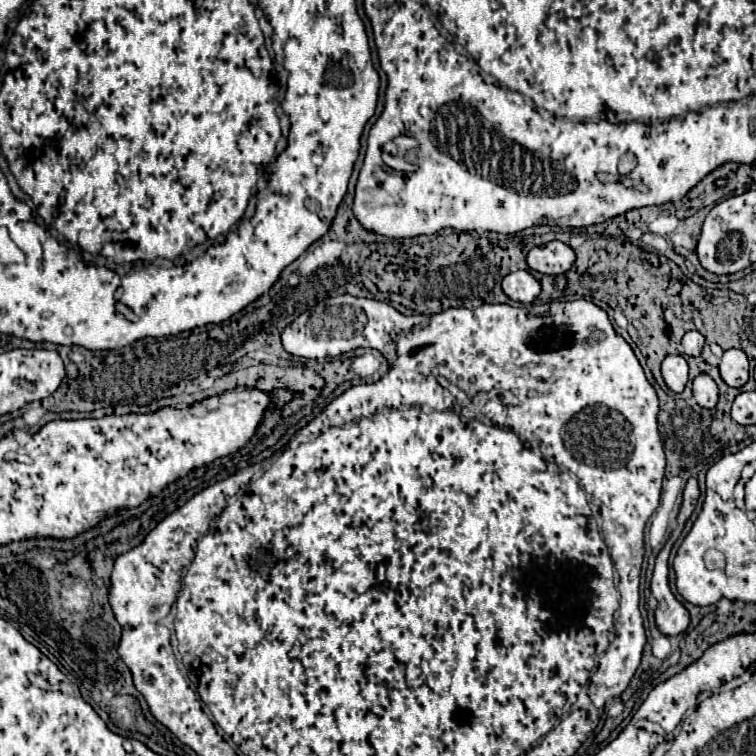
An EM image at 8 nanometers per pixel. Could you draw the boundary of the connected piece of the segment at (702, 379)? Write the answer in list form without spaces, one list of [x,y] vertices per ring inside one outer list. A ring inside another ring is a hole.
[[[699,374],[693,382],[695,382],[693,398],[697,400],[697,404],[703,408],[713,408],[717,404],[717,396],[719,396],[719,390],[717,390],[717,384],[713,382],[713,378],[709,374]]]

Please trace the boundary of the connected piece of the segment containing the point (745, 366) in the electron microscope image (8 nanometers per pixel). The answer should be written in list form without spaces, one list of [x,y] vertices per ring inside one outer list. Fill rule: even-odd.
[[[737,348],[725,350],[719,362],[719,372],[729,386],[741,388],[749,380],[749,360],[747,356],[743,356],[743,350],[737,350]]]

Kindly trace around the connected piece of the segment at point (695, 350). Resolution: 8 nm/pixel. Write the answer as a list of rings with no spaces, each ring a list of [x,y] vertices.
[[[689,330],[689,332],[683,336],[683,340],[681,340],[683,354],[687,354],[687,356],[699,356],[703,344],[705,344],[705,338],[703,338],[703,334],[699,334],[697,330]]]

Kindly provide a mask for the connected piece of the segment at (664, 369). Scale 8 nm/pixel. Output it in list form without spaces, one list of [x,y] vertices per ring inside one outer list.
[[[671,354],[665,356],[663,364],[661,364],[661,374],[665,384],[673,390],[673,392],[683,392],[685,384],[687,384],[687,362],[681,354]]]

